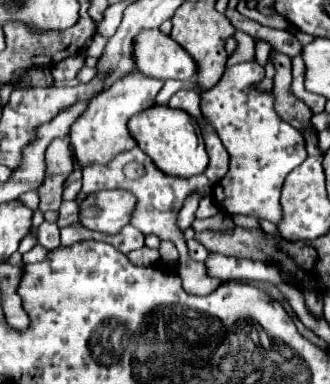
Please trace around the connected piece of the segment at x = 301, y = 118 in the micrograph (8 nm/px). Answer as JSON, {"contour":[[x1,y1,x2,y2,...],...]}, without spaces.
{"contour":[[271,51,271,63,279,69,279,97,275,99,275,109,293,127,303,131,311,123,311,109,291,93,291,59,279,51]]}

